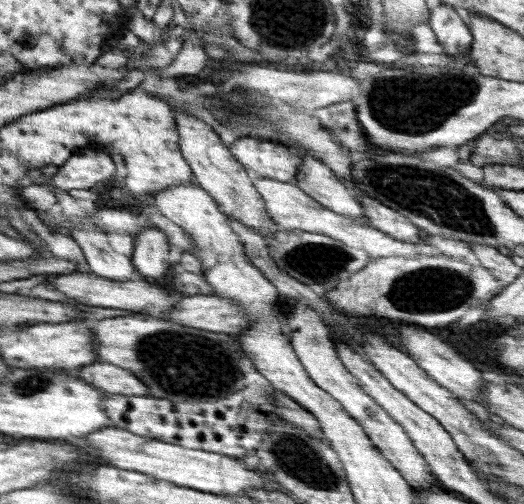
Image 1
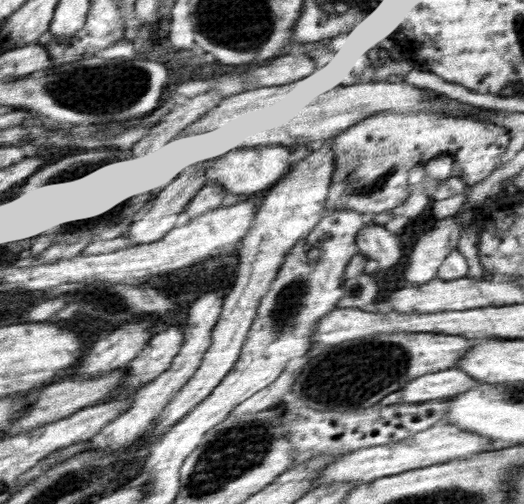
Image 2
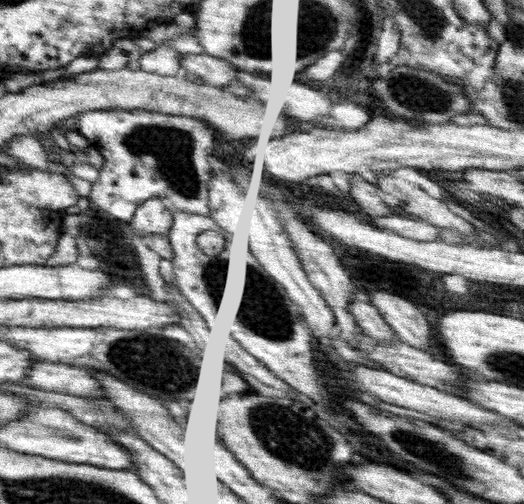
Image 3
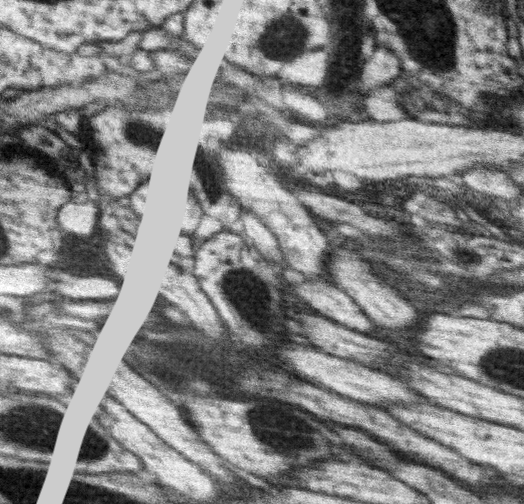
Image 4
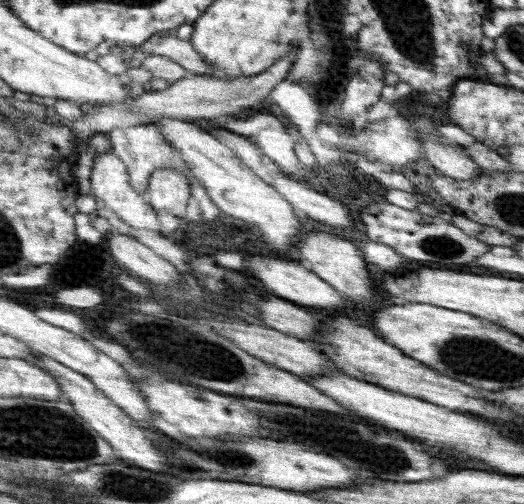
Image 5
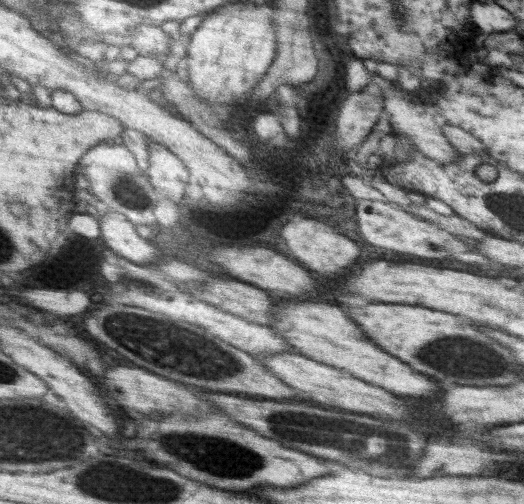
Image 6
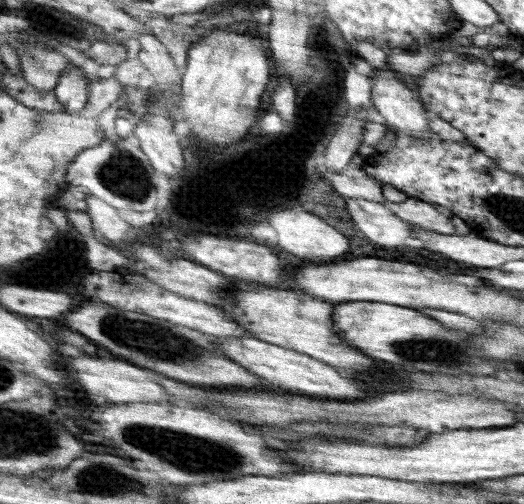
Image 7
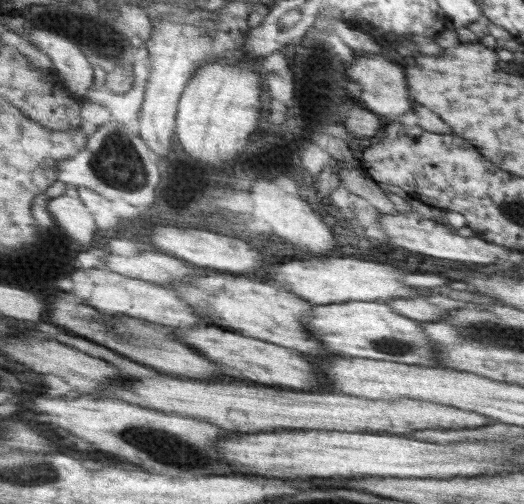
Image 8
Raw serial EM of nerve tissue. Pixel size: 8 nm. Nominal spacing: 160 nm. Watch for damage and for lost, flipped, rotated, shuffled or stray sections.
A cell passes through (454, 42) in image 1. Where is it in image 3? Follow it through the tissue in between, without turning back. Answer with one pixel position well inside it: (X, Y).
(471, 7)

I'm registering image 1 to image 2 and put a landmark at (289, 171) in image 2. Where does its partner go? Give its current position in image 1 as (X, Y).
(241, 160)

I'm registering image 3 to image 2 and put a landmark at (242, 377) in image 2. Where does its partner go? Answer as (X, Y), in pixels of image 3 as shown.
(303, 369)

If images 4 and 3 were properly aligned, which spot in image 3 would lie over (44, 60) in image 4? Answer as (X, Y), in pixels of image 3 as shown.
(42, 63)

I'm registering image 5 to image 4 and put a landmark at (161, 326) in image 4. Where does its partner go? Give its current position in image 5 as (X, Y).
(145, 320)

